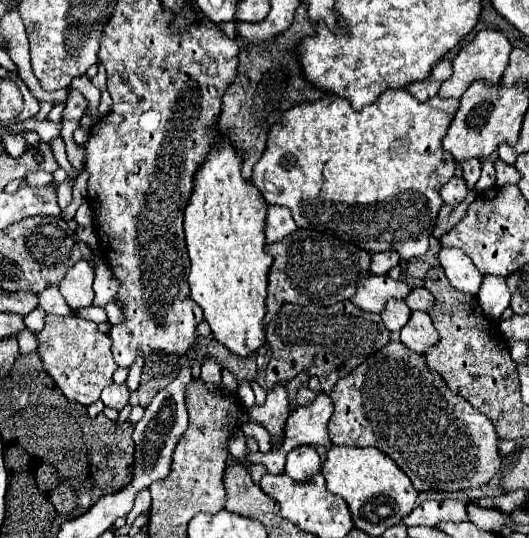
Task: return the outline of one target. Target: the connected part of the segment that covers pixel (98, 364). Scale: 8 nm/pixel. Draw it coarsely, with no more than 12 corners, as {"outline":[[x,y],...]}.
{"outline":[[46,316],[38,354],[64,396],[100,400],[118,368],[110,336]]}

